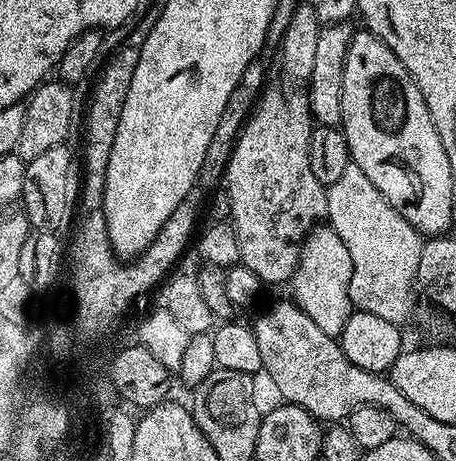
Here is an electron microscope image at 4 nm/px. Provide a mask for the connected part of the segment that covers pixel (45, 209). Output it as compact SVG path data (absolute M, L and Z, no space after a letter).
M59 143L54 149L46 149L38 157L27 160L24 168L24 193L22 196L22 211L27 215L29 224L37 232L54 232L57 227L64 223L73 222L78 215L78 204L80 201L80 185L82 182L82 163L68 145Z

